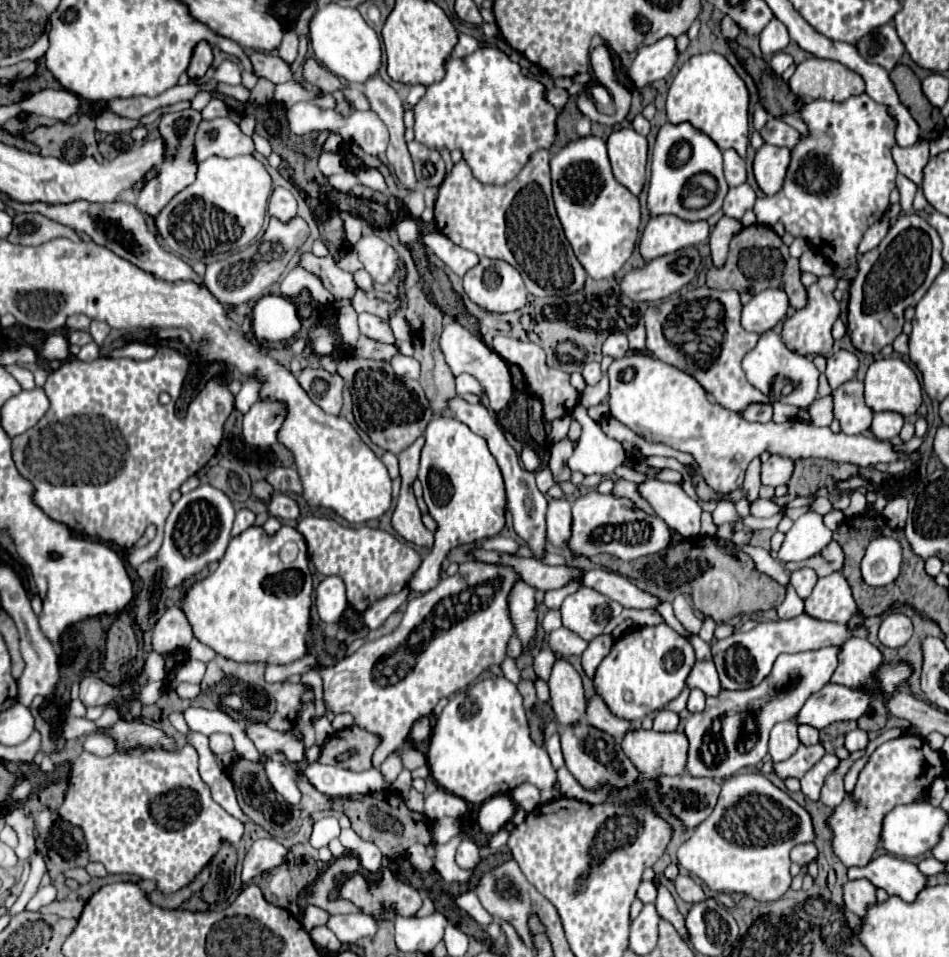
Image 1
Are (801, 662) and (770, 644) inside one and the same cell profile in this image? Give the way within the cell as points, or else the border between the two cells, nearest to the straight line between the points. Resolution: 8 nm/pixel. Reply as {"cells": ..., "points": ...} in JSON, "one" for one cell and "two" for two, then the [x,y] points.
{"cells":"two","points":[[722,689],[735,691],[757,687],[771,673],[777,656],[781,654],[794,654],[818,650],[827,646],[840,645]]}

